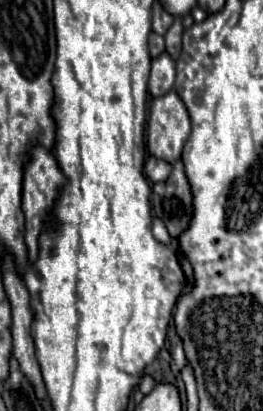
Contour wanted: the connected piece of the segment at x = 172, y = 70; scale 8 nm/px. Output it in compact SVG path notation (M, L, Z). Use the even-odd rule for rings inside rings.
M162 53L158 59L152 61L152 71L148 79L148 91L152 97L166 95L174 87L176 79L176 67L168 53Z

